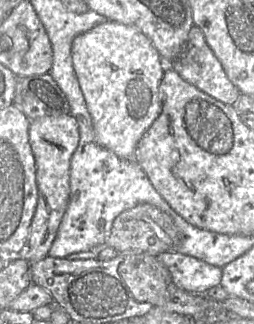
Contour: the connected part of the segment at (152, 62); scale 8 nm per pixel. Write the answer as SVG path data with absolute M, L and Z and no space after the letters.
M112 20L76 36L72 41L71 57L96 142L122 159L134 160L140 139L160 114L159 83L165 71L164 60L138 28Z

